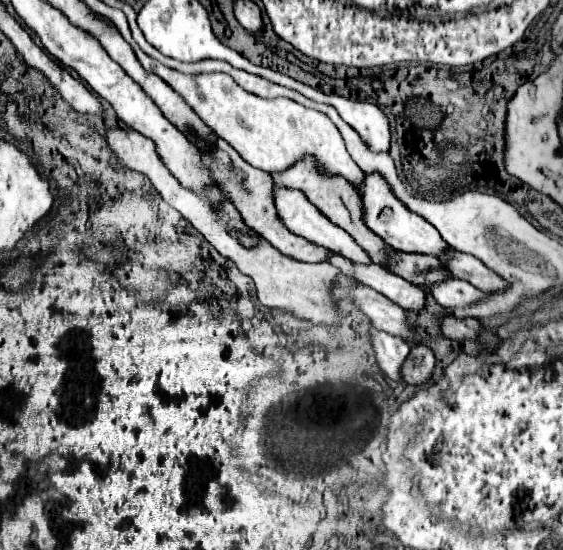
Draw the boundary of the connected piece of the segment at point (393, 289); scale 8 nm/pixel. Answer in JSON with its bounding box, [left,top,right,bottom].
[328,252,428,310]

